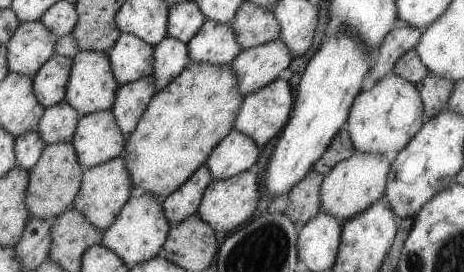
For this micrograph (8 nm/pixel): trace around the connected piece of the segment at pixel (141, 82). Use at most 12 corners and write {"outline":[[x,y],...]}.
{"outline":[[153,75],[120,86],[112,111],[126,136],[157,91]]}

